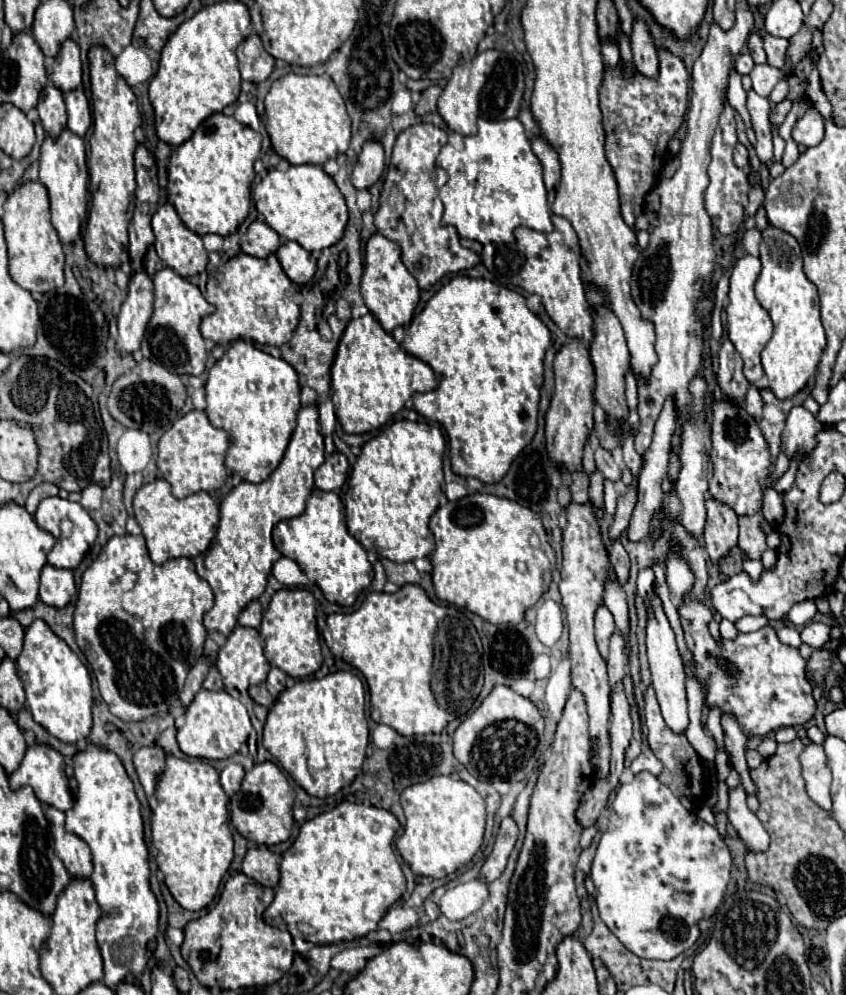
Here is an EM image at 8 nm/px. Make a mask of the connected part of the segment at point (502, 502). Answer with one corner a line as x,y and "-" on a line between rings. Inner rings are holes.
471,493
459,501
441,505
433,513
429,529
435,535
437,545
435,553
431,555
433,585
441,601
469,609
495,625
515,625
547,591
547,579
551,579
555,569
555,551
547,539
541,517
531,509
503,497

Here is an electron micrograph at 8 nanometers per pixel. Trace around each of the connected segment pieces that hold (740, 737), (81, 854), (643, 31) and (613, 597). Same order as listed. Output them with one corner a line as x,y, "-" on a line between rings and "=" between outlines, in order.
731,713
721,715
721,727
723,727
723,733
725,733
725,751
729,755
731,767
739,773
739,783
745,789
745,793
755,795
757,787
753,785
753,779
749,775
749,767
747,767
747,761
745,761
745,745
747,745
749,737
741,729
737,717
731,715
=
45,805
45,817
51,827
51,835
55,841
55,855
63,861
65,869
71,877
91,877
93,863
91,853
85,841
81,841
77,835
65,831
65,813
=
633,19
633,29
631,29
629,39
631,39
633,63
635,63
637,71
641,71
647,77
657,77
659,57
657,57
651,29
643,19
=
609,579
605,583
605,605
615,617
615,625
619,633
625,633
629,629
629,617
627,617
627,603
625,593
617,579

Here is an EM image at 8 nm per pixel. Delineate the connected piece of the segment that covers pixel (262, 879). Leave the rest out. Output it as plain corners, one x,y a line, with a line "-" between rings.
267,847
249,849
243,859
243,873
263,887
275,887
279,883
279,859

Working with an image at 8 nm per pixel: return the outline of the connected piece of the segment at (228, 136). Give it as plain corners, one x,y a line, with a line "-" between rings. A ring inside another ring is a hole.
215,113
171,155
167,193
181,221
197,235
231,235
245,221
251,205
253,163
260,158
261,135
239,123
235,117

